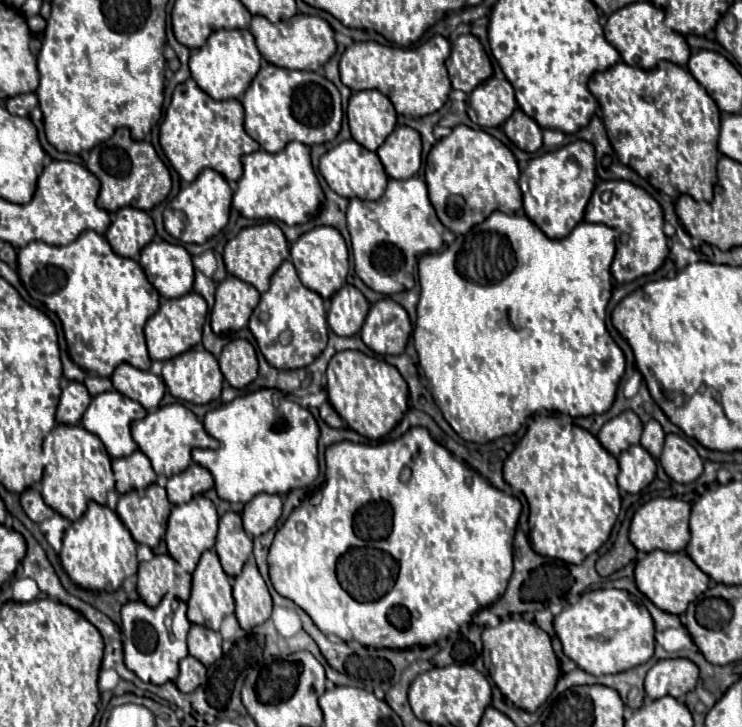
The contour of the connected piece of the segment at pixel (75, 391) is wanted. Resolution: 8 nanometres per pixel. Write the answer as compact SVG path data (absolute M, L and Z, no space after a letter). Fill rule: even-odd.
M70 382L60 396L60 404L56 412L58 424L80 424L88 404L90 404L90 394L86 386L78 382Z

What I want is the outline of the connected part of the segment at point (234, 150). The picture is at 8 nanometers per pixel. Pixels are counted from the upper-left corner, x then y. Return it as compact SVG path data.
M192 80L174 90L166 118L160 124L160 146L174 170L186 182L196 180L204 168L220 172L226 180L238 180L242 176L240 158L260 148L244 130L244 108L240 100L214 100Z

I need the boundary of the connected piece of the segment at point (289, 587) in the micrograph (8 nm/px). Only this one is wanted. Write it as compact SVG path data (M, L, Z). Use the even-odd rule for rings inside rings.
M410 428L404 436L400 436L394 442L380 442L380 444L354 444L354 442L338 442L332 444L326 450L326 480L322 486L322 502L318 506L302 502L301 506L297 507L288 520L282 524L282 528L276 532L274 542L270 546L268 552L268 568L270 568L270 582L276 588L276 592L284 598L290 598L296 606L300 606L304 612L308 612L308 616L312 616L312 622L326 634L334 634L342 640L356 640L364 646L374 646L374 648L392 648L392 650L400 650L400 648L412 648L412 646L432 646L434 642L438 642L440 638L448 636L450 632L460 630L464 624L472 622L472 616L490 606L494 600L498 600L510 580L512 574L512 540L514 540L514 530L517 529L520 517L520 500L514 496L504 494L502 490L490 486L480 474L476 474L476 470L468 468L468 464L456 460L444 446L440 446L438 442L432 440L432 436L428 434L426 428ZM360 546L370 546L370 548L380 548L384 552L388 552L400 566L398 578L394 588L382 596L376 602L356 602L348 596L346 590L342 590L342 586L336 580L336 562L338 558L348 550L348 548L360 548ZM394 606L406 606L412 614L412 624L408 630L398 630L394 628L386 614L390 608Z

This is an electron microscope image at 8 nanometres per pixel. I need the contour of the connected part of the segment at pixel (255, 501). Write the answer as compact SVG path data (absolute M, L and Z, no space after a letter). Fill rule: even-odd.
M274 494L254 496L242 510L244 530L250 536L260 536L276 526L282 514L282 498Z

